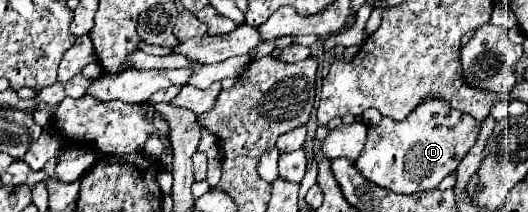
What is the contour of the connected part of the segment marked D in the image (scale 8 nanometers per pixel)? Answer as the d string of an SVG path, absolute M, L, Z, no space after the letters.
M430 99L420 103L404 121L384 117L378 125L368 127L366 145L354 165L368 181L388 191L430 191L458 167L460 159L474 145L478 131L480 123L476 119L452 109L440 99Z

